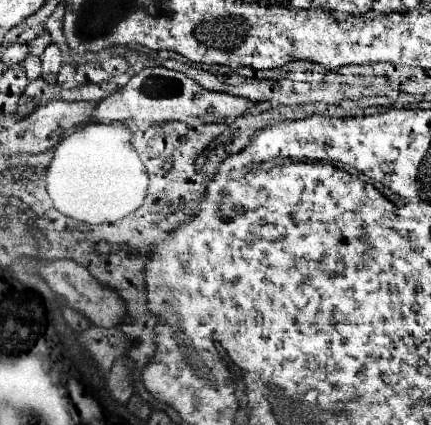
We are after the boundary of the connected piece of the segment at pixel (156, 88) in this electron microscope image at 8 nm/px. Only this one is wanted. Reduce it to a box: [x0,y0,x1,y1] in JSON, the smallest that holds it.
[91,67,251,125]

